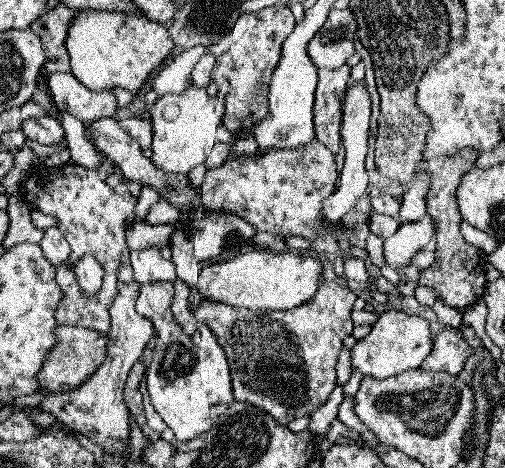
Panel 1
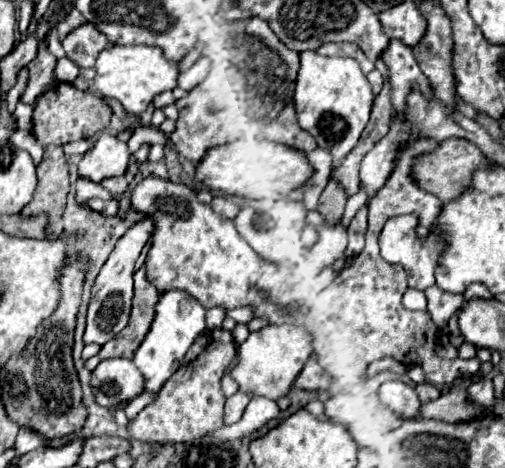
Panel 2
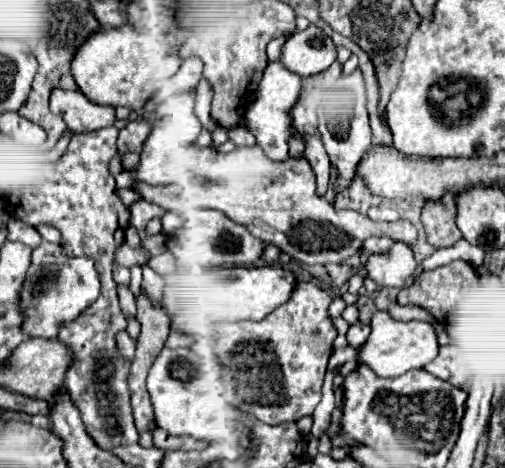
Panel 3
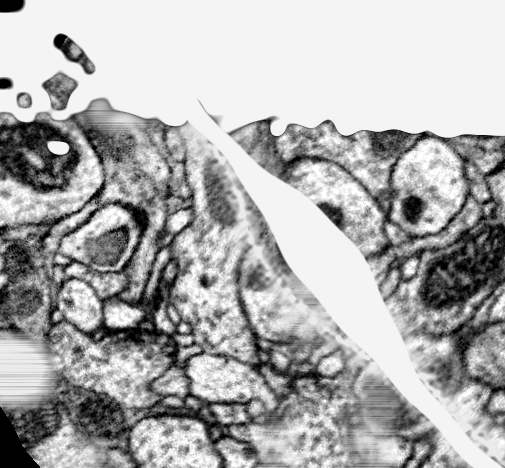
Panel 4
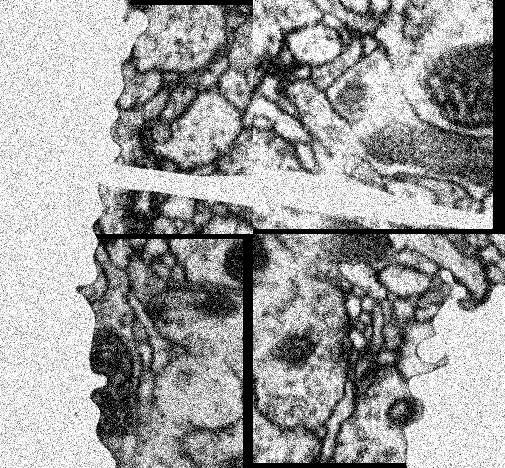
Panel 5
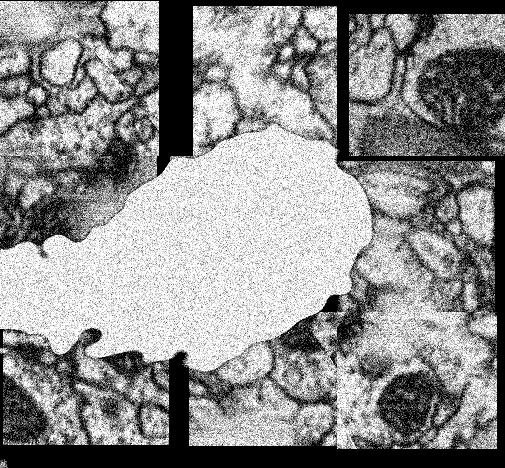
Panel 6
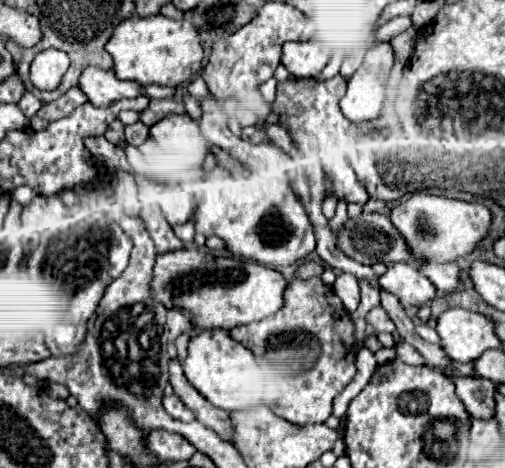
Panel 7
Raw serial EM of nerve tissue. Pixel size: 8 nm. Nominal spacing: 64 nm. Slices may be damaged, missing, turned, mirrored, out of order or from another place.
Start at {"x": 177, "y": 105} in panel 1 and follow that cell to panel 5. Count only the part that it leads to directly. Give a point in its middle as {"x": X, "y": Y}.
{"x": 209, "y": 130}

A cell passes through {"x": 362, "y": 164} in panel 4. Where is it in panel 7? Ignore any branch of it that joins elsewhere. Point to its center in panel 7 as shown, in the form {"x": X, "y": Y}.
{"x": 307, "y": 351}

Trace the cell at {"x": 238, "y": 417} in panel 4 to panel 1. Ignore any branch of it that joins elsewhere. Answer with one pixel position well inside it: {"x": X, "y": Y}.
{"x": 141, "y": 130}

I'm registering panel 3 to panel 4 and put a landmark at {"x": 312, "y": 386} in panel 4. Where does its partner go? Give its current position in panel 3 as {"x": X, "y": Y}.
{"x": 112, "y": 225}

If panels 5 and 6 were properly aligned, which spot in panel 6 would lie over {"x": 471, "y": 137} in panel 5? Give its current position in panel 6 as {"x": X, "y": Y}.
{"x": 468, "y": 138}

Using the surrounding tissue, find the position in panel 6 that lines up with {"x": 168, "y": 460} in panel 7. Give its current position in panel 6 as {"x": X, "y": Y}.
{"x": 154, "y": 431}

